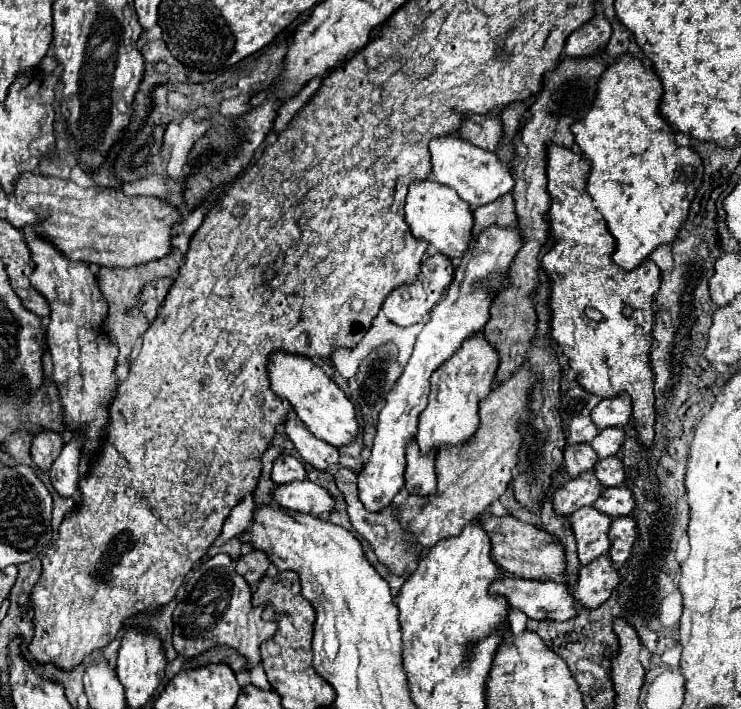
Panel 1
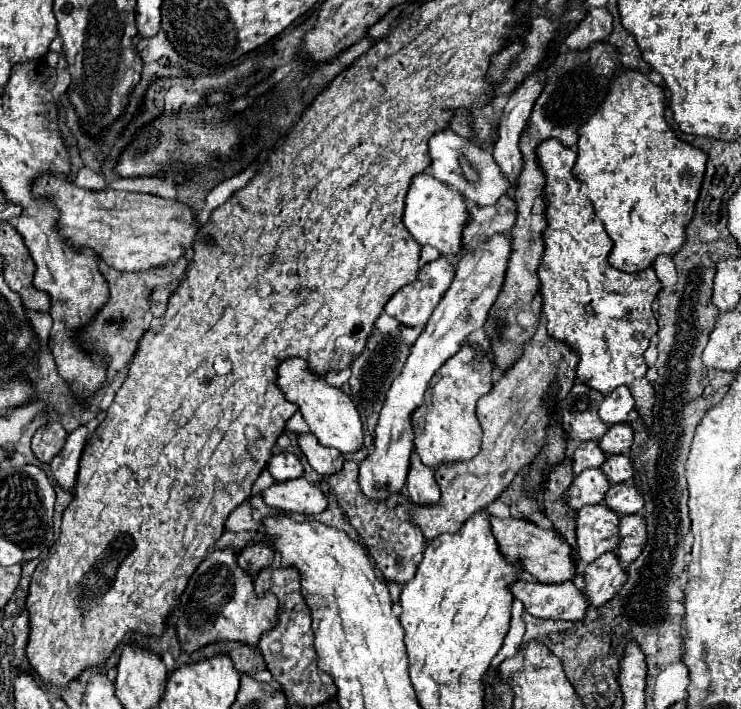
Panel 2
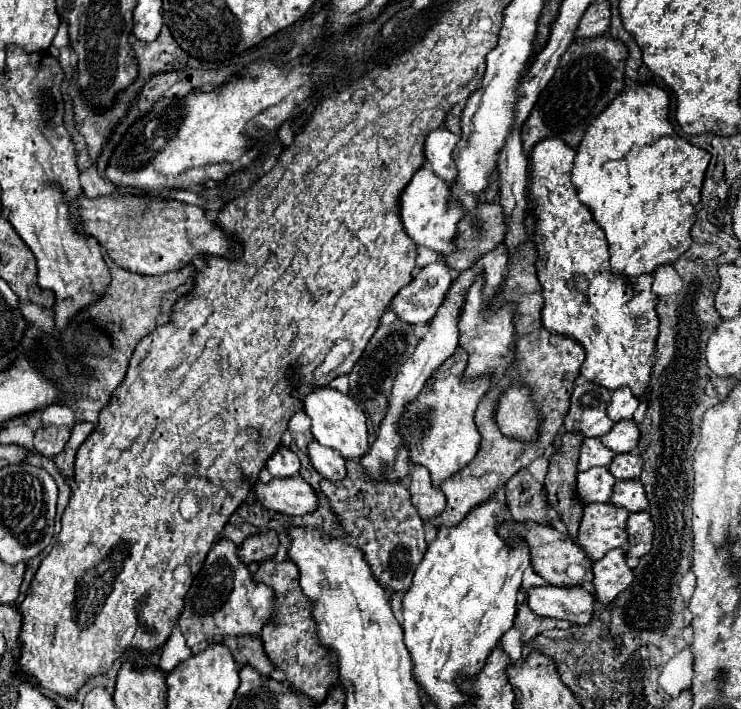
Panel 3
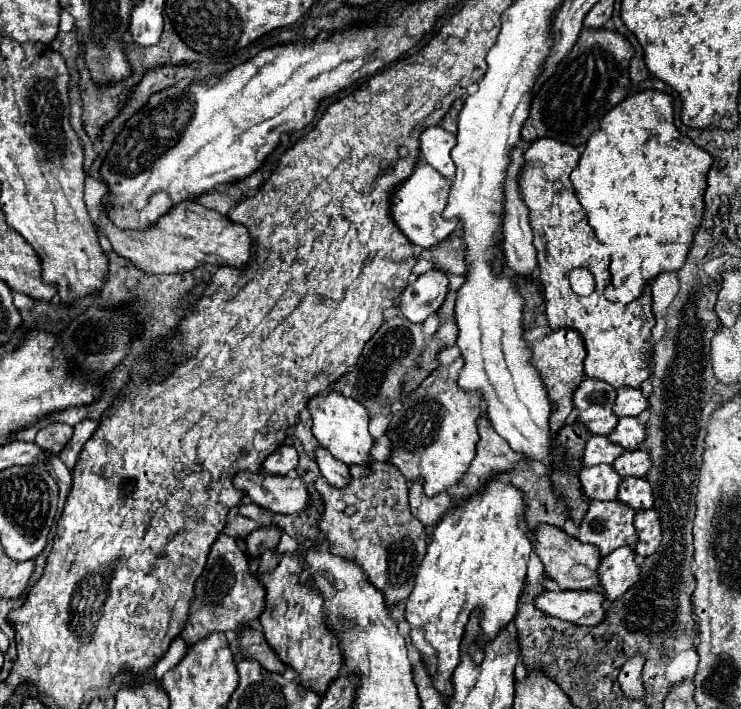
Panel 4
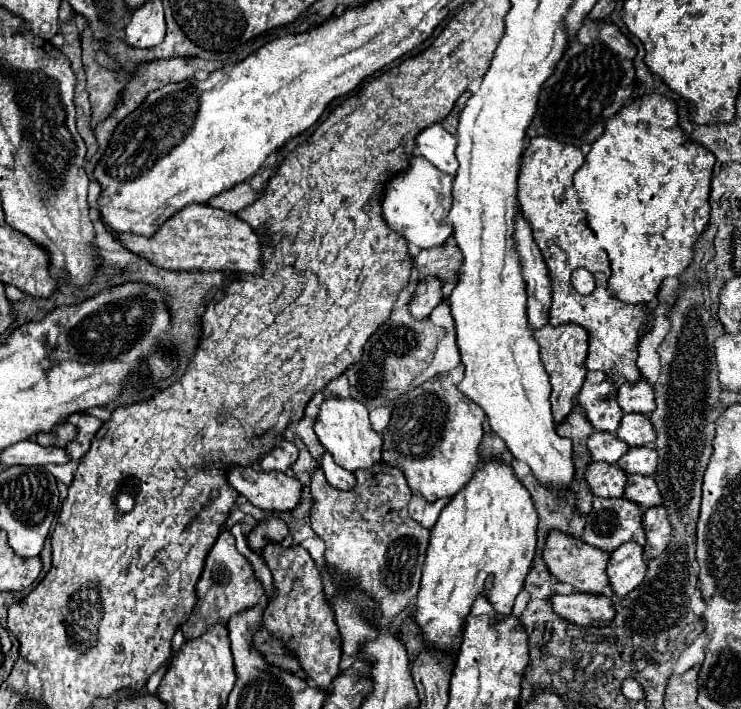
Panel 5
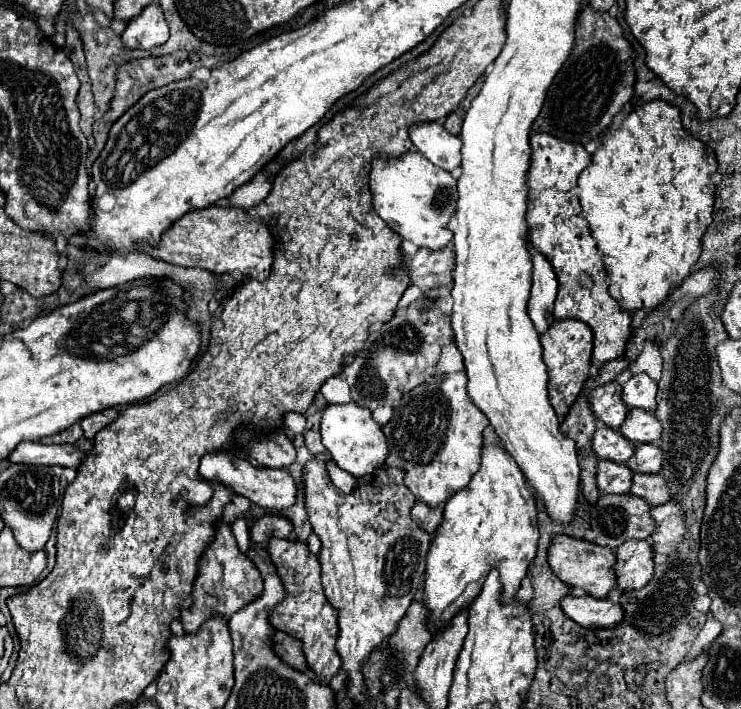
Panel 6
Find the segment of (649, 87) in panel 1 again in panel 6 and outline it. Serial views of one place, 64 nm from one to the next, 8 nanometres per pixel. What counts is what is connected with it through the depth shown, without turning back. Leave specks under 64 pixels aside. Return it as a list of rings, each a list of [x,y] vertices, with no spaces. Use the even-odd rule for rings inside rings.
[[[652,100],[636,110],[632,110],[628,114],[628,118],[624,118],[622,126],[612,132],[604,144],[592,154],[592,164],[588,166],[588,170],[584,170],[578,178],[578,198],[584,210],[584,216],[588,220],[588,226],[592,230],[592,236],[598,242],[598,250],[604,256],[604,264],[606,264],[606,272],[608,272],[608,282],[610,282],[610,294],[618,300],[620,308],[624,312],[638,312],[638,310],[654,310],[662,304],[666,304],[666,300],[670,298],[672,290],[684,282],[684,278],[690,276],[692,266],[698,262],[700,254],[702,254],[702,236],[706,234],[708,226],[712,224],[712,208],[714,208],[714,194],[716,194],[716,184],[712,180],[712,174],[718,170],[718,162],[714,156],[714,150],[708,148],[704,142],[700,142],[698,138],[694,138],[692,134],[688,134],[682,128],[682,120],[680,120],[680,110],[672,104],[664,104],[662,100]]]

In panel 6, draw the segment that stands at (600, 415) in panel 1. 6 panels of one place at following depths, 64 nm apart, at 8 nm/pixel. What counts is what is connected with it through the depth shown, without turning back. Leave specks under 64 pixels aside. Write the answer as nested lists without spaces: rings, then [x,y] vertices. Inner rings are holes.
[[[644,372],[634,374],[624,386],[622,396],[628,408],[644,408],[644,410],[656,410],[656,392],[658,384]]]

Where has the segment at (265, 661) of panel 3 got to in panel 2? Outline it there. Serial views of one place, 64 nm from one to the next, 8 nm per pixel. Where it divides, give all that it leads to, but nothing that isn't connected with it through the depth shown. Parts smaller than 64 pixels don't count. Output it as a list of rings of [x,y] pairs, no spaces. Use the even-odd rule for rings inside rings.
[[[212,642],[204,648],[200,648],[198,652],[192,652],[192,654],[180,654],[178,656],[178,662],[176,666],[180,664],[186,664],[186,662],[194,662],[198,658],[206,658],[206,656],[214,656],[214,654],[228,654],[234,662],[234,668],[238,672],[248,672],[248,674],[256,674],[256,672],[262,672],[266,670],[266,664],[264,664],[264,658],[260,654],[260,650],[256,646],[244,646],[244,642]]]

